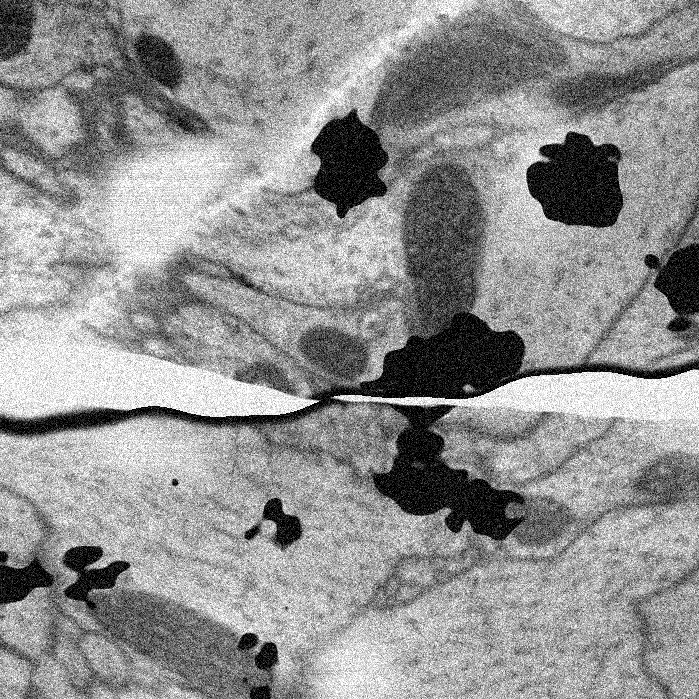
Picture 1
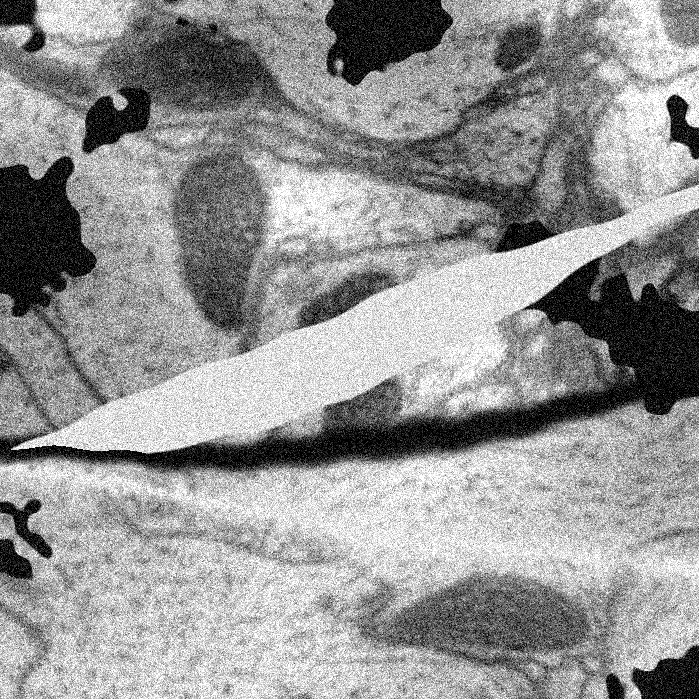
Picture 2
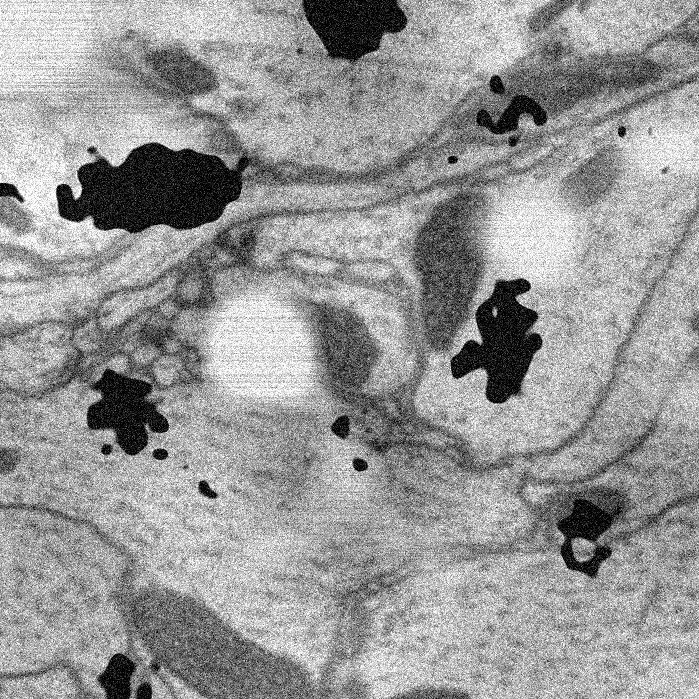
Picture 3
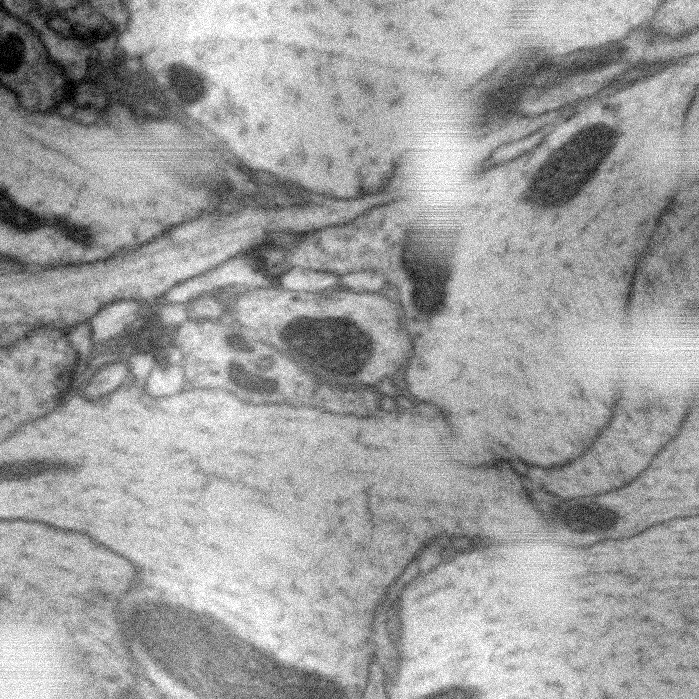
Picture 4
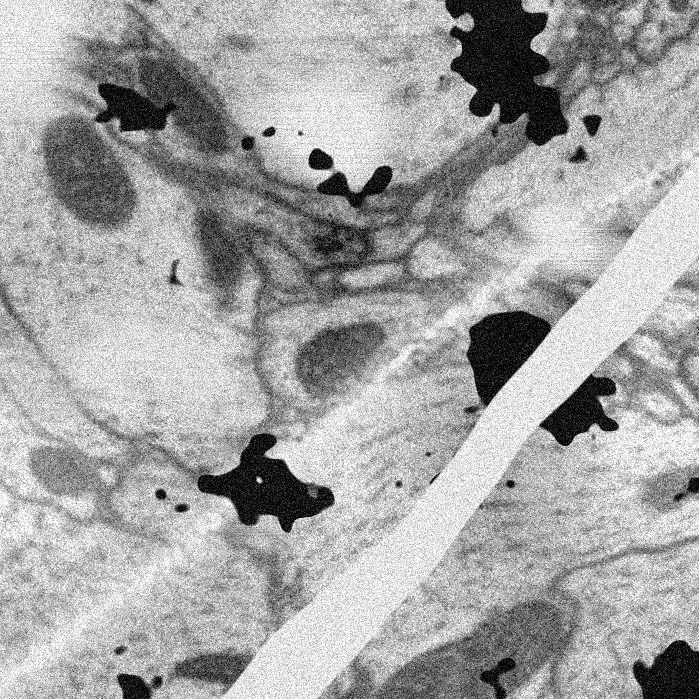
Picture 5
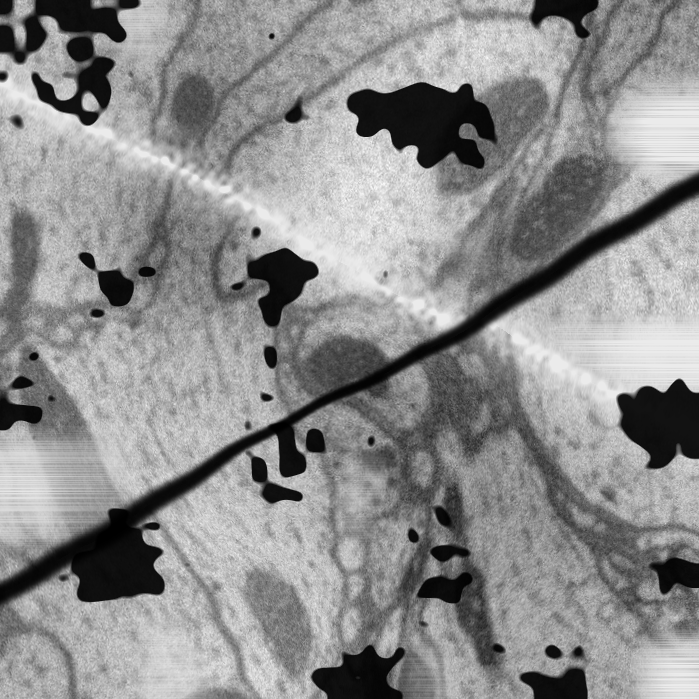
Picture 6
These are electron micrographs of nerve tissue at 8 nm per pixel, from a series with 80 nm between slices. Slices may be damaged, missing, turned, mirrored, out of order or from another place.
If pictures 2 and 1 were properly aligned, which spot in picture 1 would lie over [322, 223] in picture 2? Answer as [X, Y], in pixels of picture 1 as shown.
[362, 272]

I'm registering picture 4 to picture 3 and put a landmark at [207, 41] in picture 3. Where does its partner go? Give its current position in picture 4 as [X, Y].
[197, 42]

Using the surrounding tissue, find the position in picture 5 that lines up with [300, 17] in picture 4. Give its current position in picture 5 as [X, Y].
[410, 7]

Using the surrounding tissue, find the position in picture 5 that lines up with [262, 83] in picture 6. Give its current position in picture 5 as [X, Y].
[22, 391]

